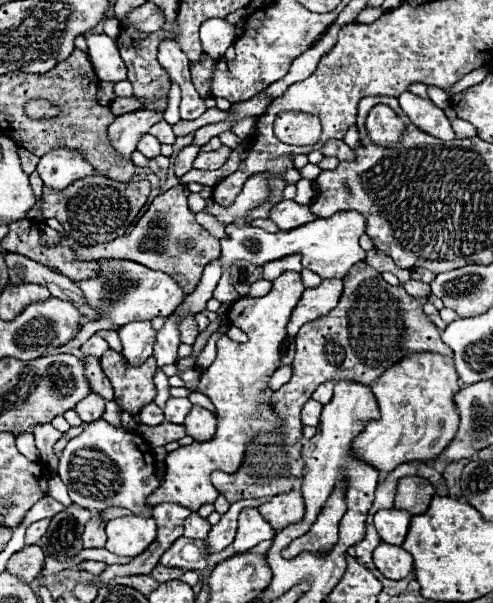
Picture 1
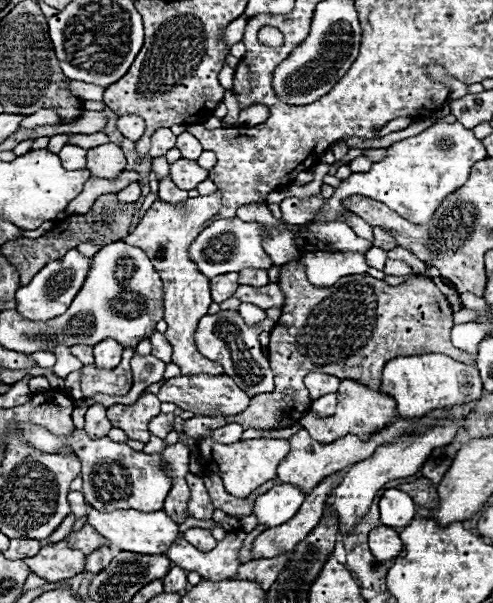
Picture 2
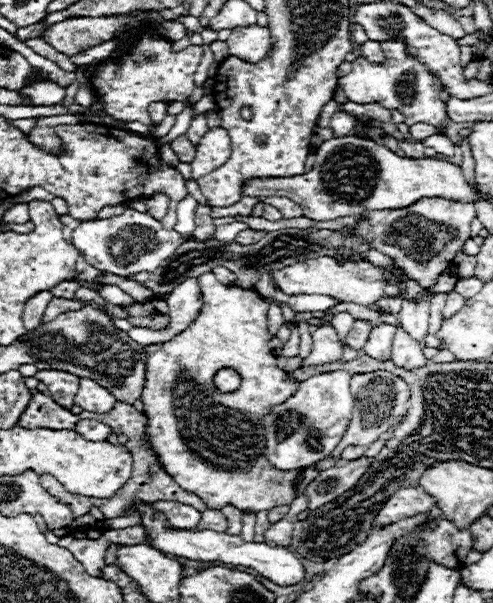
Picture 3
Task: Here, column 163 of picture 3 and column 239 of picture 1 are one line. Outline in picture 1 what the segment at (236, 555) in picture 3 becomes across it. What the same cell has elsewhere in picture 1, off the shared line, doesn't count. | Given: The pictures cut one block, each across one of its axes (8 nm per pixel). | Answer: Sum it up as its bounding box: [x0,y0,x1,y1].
[234,508,276,552]

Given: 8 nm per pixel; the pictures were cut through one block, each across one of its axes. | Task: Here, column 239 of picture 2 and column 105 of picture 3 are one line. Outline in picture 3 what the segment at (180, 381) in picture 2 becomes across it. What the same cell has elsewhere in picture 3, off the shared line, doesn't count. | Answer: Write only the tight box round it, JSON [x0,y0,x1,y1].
[74,378,118,412]

